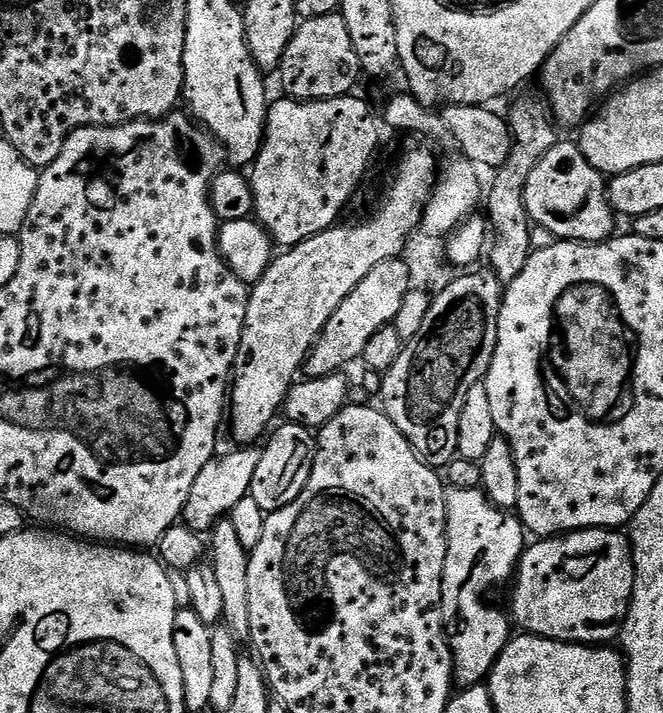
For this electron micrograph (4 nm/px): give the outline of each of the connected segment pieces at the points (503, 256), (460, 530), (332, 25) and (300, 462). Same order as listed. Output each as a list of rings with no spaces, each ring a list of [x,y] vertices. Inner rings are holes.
[[[532,100],[518,101],[513,106],[512,113],[507,113],[508,129],[512,132],[512,153],[502,167],[495,169],[493,176],[496,177],[492,180],[492,189],[489,192],[487,189],[486,192],[486,204],[488,200],[486,219],[494,233],[494,239],[490,244],[490,256],[492,252],[490,268],[504,286],[522,274],[528,257],[534,251],[533,229],[530,227],[528,211],[524,205],[524,187],[534,166],[538,166],[541,158],[558,143],[557,125],[549,119],[546,112],[545,116],[543,110]]]
[[[449,487],[446,492],[448,507],[449,557],[476,556],[476,565],[460,592],[460,633],[451,637],[452,678],[461,689],[483,685],[492,674],[496,659],[507,646],[514,628],[507,611],[499,612],[484,601],[484,595],[495,584],[513,579],[526,547],[526,529],[519,515],[497,508],[480,488]]]
[[[331,12],[313,20],[304,20],[280,59],[279,76],[288,91],[285,93],[293,100],[329,100],[349,95],[355,89],[352,87],[356,79],[361,79],[362,69],[343,15]]]
[[[284,422],[284,425],[274,432],[267,437],[263,445],[261,462],[254,473],[250,491],[254,502],[258,502],[258,506],[266,514],[282,510],[300,497],[306,482],[310,482],[310,474],[316,461],[316,440],[307,427]]]

